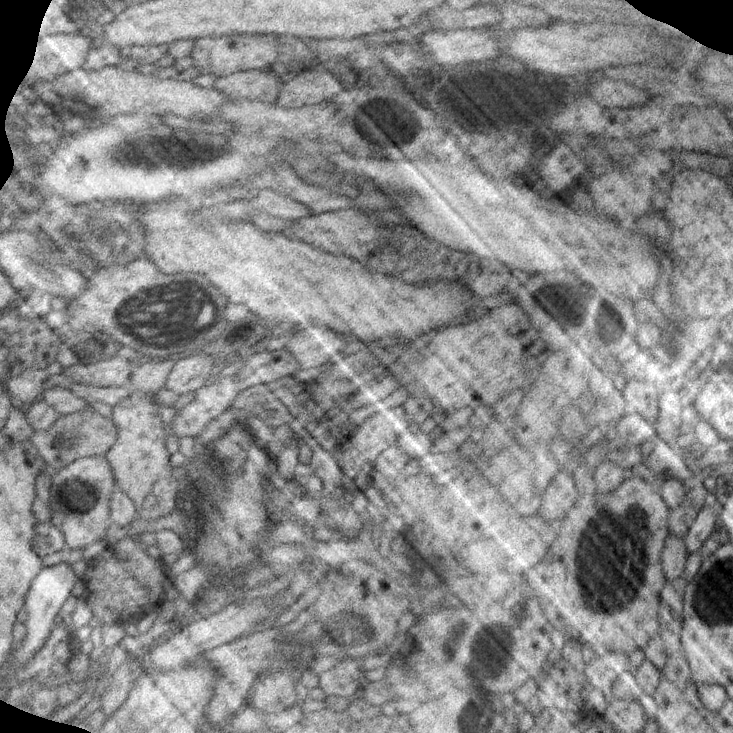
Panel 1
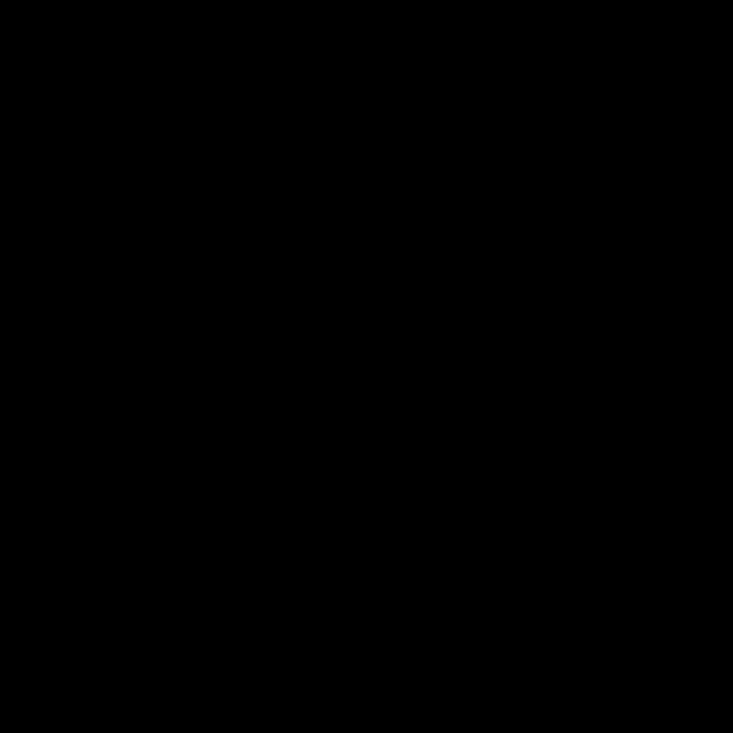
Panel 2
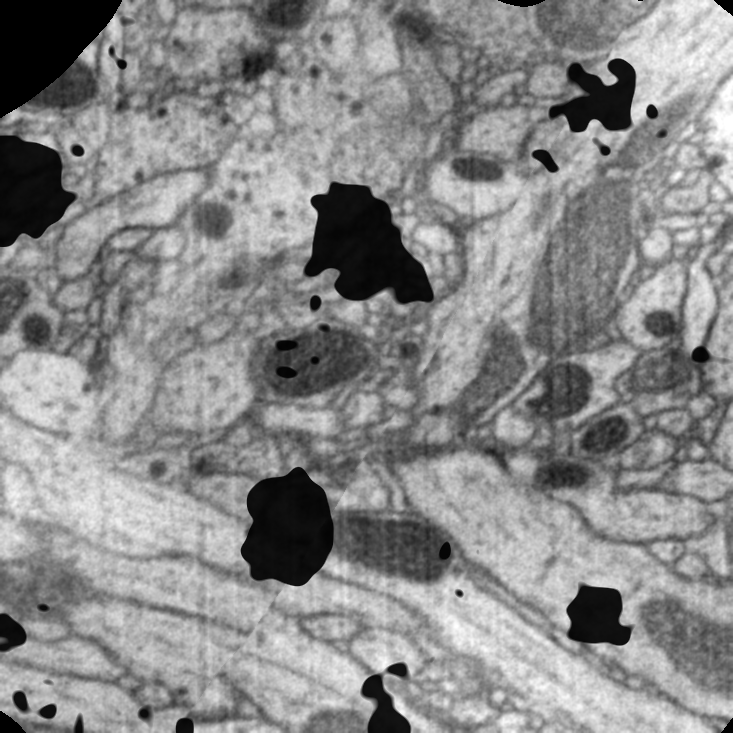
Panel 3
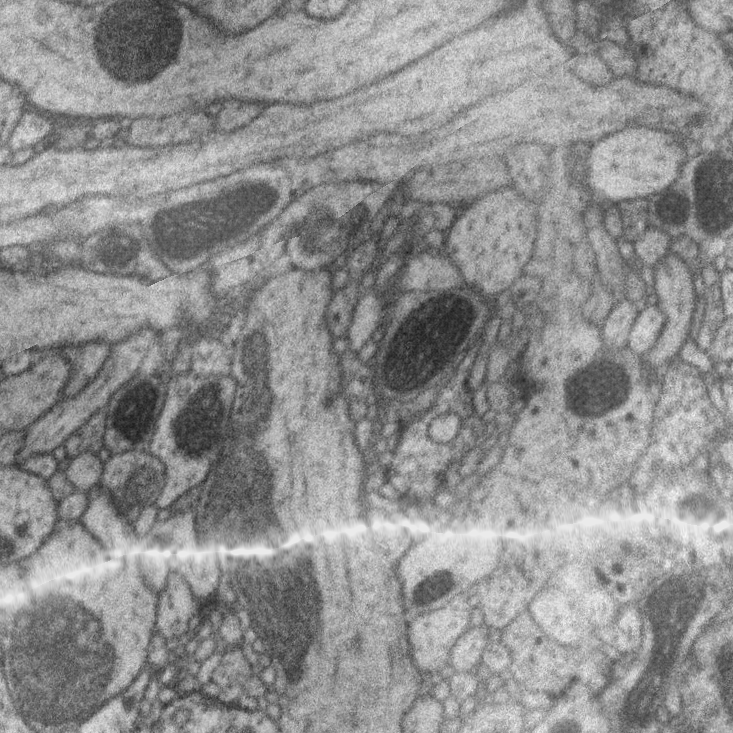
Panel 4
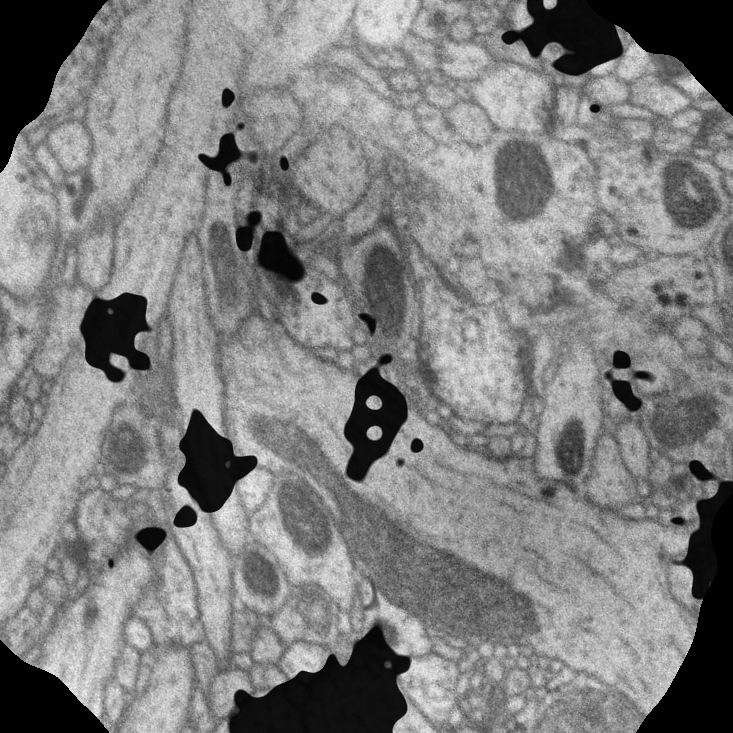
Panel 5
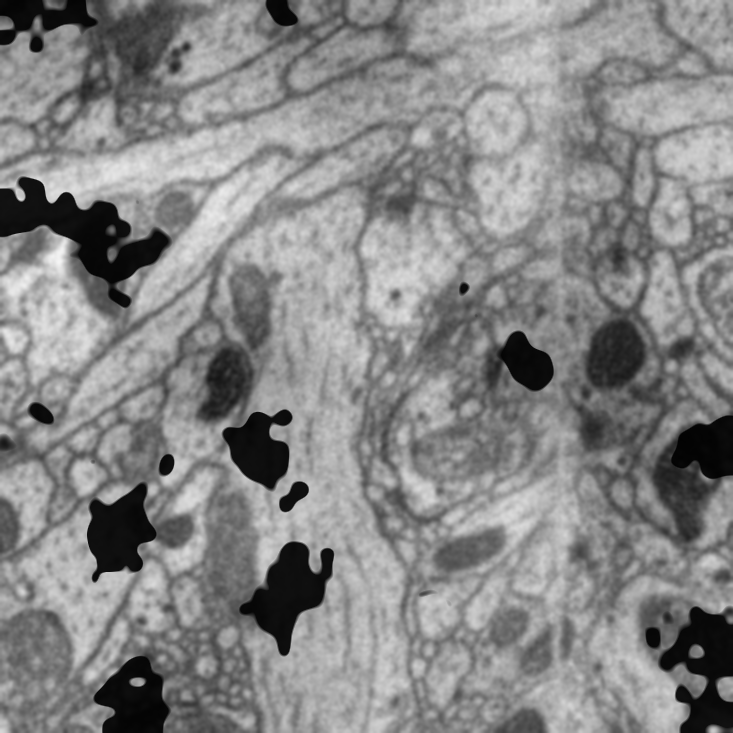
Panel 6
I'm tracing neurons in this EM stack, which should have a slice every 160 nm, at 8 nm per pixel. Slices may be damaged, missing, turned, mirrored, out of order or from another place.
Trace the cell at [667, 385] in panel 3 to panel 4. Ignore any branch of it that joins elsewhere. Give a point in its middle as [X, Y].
[135, 479]

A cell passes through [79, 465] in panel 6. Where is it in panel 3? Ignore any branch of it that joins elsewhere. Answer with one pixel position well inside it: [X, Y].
[699, 306]

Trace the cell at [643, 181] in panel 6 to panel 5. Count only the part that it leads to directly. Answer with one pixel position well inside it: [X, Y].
[425, 52]

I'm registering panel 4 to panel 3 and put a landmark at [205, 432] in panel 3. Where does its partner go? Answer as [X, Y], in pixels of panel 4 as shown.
[462, 230]

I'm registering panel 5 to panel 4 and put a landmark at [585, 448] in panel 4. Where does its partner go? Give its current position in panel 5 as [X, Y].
[567, 249]

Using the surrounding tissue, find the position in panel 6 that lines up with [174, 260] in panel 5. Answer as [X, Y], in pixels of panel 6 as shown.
[334, 149]

